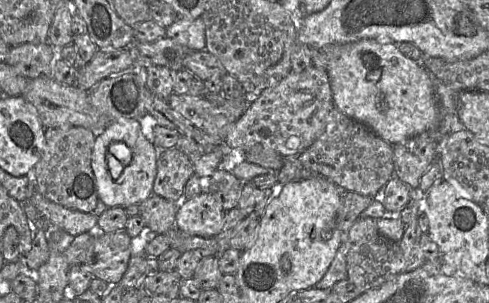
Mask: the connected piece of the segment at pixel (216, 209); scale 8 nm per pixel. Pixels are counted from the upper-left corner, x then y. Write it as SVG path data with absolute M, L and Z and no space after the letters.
M209 192L183 199L177 208L175 227L184 234L214 237L223 226L225 211L221 202Z

